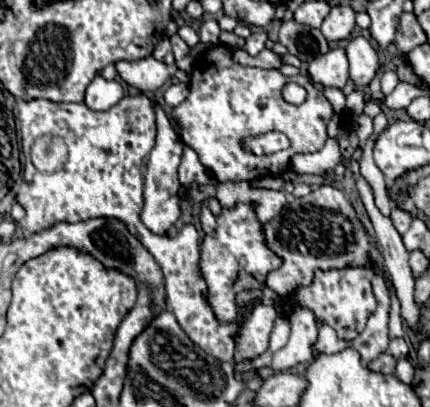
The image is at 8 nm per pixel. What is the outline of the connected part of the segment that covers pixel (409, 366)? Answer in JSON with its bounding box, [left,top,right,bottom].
[396,358,414,385]

